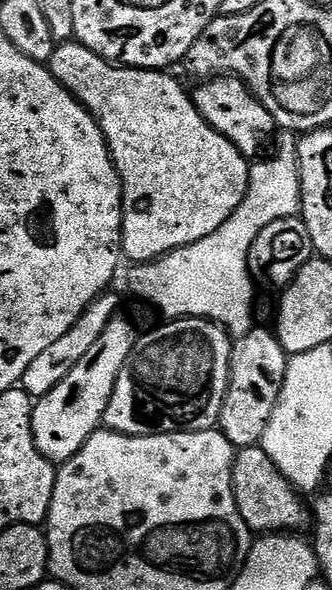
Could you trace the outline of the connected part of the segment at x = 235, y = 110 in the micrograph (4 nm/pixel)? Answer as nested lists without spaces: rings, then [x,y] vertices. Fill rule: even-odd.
[[[215,75],[203,80],[198,90],[193,90],[194,106],[200,111],[200,115],[224,139],[231,141],[247,159],[254,159],[259,156],[262,144],[273,138],[276,133],[276,126],[272,115],[257,99],[239,77],[233,75]]]

